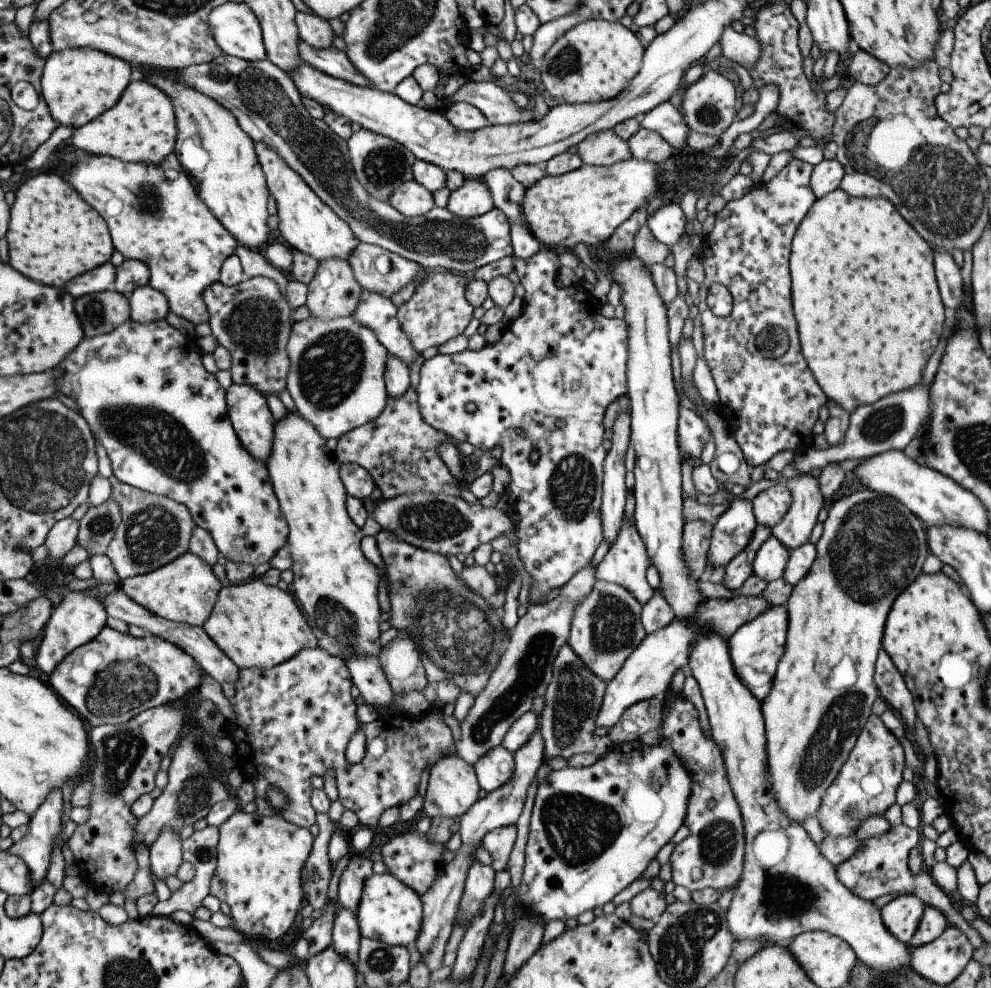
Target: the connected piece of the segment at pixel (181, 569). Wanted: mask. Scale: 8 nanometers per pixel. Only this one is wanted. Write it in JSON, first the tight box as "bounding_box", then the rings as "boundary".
{"bounding_box":[121,550,221,627],"boundary":[[[188,550],[160,569],[124,579],[121,589],[133,600],[163,618],[201,627],[211,616],[213,605],[219,596],[219,588],[221,584],[213,576],[209,563]]]}

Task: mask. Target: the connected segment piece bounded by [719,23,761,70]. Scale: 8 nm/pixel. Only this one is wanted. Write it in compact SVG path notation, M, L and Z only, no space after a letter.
M730 23L722 28L719 44L721 55L737 62L747 70L754 67L754 62L761 52L760 44L755 40L755 37L735 32Z

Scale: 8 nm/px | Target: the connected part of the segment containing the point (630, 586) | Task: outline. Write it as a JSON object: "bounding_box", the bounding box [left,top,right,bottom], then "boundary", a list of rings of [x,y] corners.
{"bounding_box":[595,517,654,604],"boundary":[[[631,517],[621,519],[614,541],[610,544],[602,560],[595,566],[596,580],[604,580],[621,585],[627,589],[641,604],[645,604],[651,598],[654,589],[650,588],[645,581],[645,570],[649,566],[646,548],[633,524]]]}

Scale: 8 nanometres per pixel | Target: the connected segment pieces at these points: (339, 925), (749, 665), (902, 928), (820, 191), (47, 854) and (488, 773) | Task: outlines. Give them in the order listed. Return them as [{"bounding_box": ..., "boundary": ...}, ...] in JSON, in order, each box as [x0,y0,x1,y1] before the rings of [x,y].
[{"bounding_box":[330,907,361,970],"boundary":[[[340,907],[333,916],[332,941],[330,947],[337,954],[349,959],[356,970],[358,944],[361,938],[355,915],[346,908]]]},{"bounding_box":[727,605,787,703],"boundary":[[[784,605],[769,606],[753,620],[741,625],[727,640],[729,658],[735,676],[749,694],[760,703],[770,691],[776,664],[784,651],[787,611]]]},{"bounding_box":[879,895,924,946],"boundary":[[[897,895],[879,909],[880,919],[897,940],[909,946],[924,906],[915,895]]]},{"bounding_box":[809,159,844,198],"boundary":[[[822,159],[815,166],[809,177],[809,186],[815,198],[821,198],[838,188],[841,177],[844,175],[844,167],[837,159]]]},{"bounding_box":[9,790,63,888],"boundary":[[[52,790],[41,808],[30,818],[27,836],[9,848],[9,852],[19,855],[30,868],[32,885],[37,888],[49,872],[53,840],[61,830],[63,816],[63,792]]]},{"bounding_box":[472,745,514,793],"boundary":[[[499,745],[478,758],[472,767],[478,785],[488,793],[504,785],[511,776],[514,769],[513,755]]]}]

